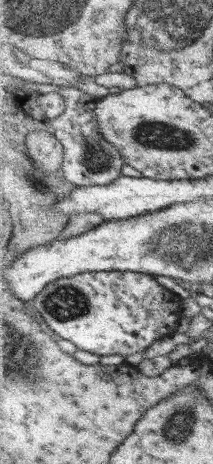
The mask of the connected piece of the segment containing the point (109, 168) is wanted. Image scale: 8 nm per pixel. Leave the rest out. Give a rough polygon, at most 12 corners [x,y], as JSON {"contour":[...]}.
{"contour":[[60,90],[68,108],[51,122],[64,146],[60,172],[78,187],[108,185],[121,151],[100,133],[93,98]]}

